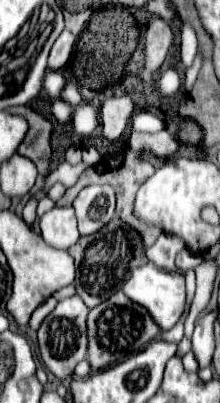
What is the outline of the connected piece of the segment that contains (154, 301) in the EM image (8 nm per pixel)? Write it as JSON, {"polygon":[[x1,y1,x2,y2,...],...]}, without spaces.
{"polygon":[[147,263,147,265,135,269,131,273,131,277,125,281,125,295,131,301,143,305,151,313,155,323,161,327,161,331,165,331,165,329,171,329,183,313,183,307,185,307,185,277,177,271,167,271,167,269,157,267,155,263]]}

